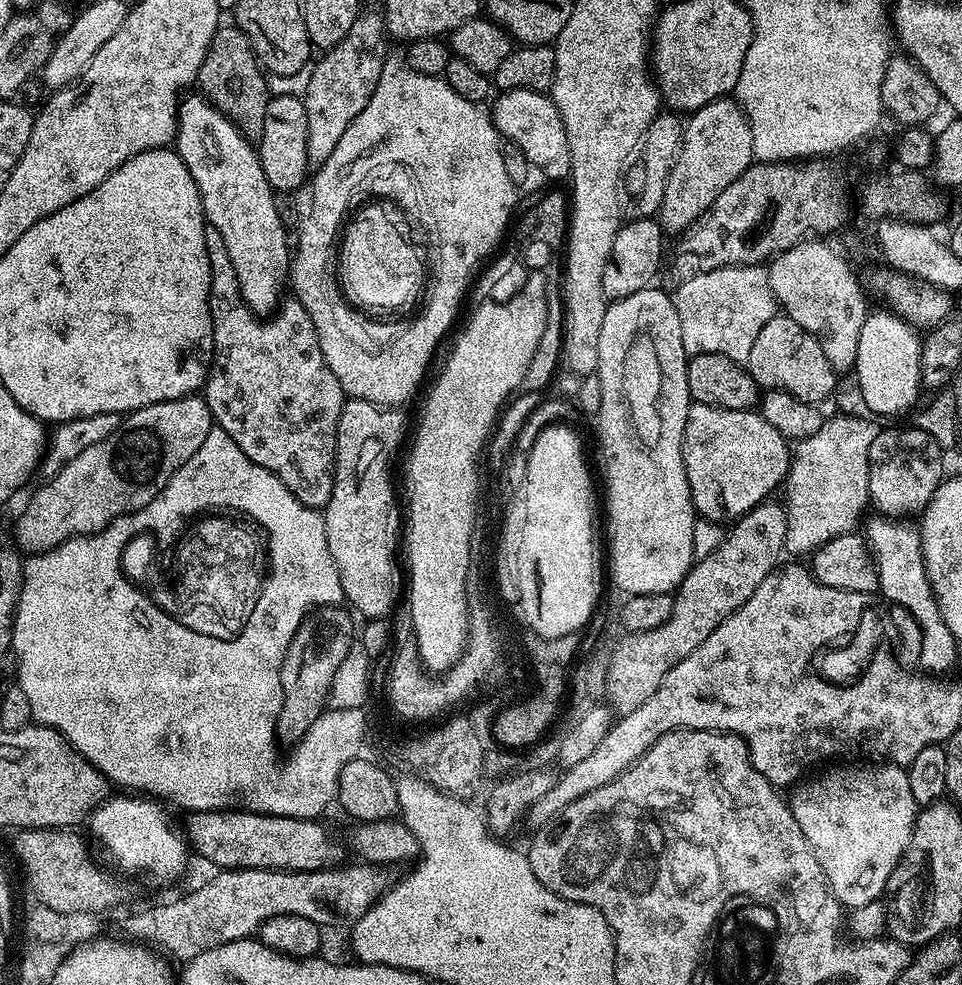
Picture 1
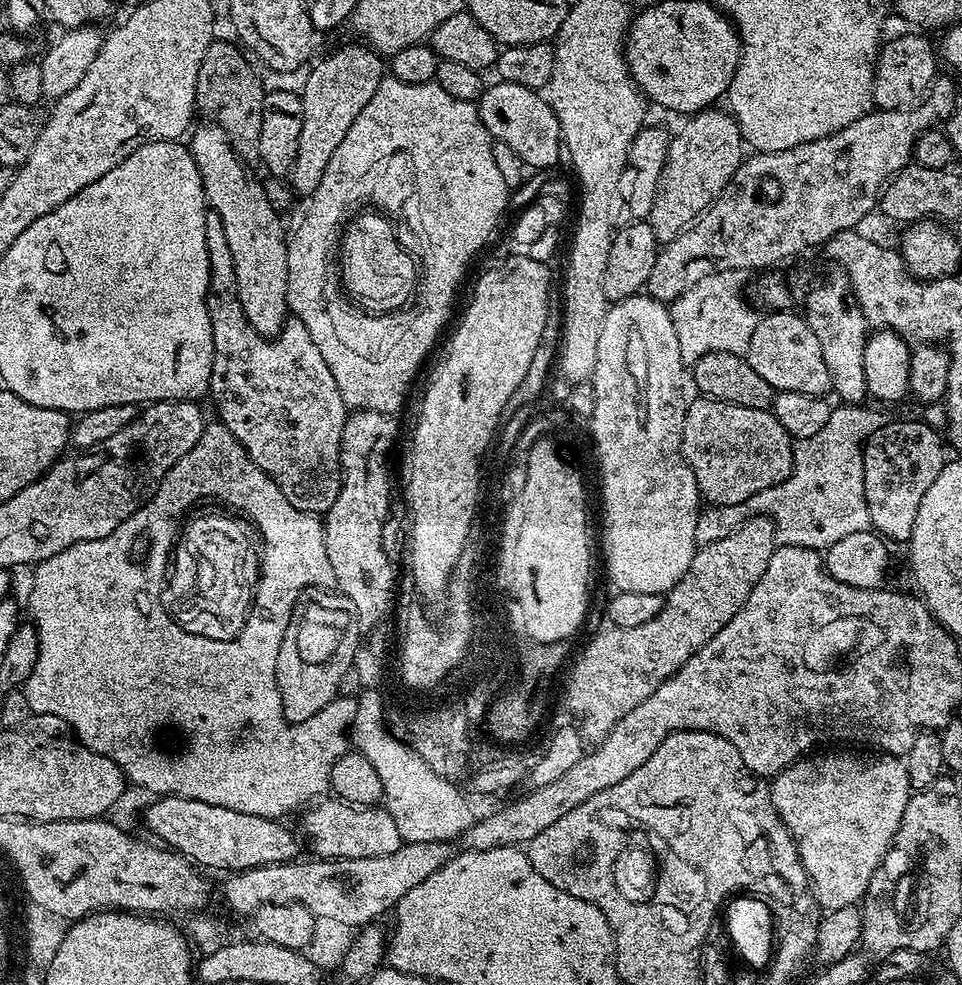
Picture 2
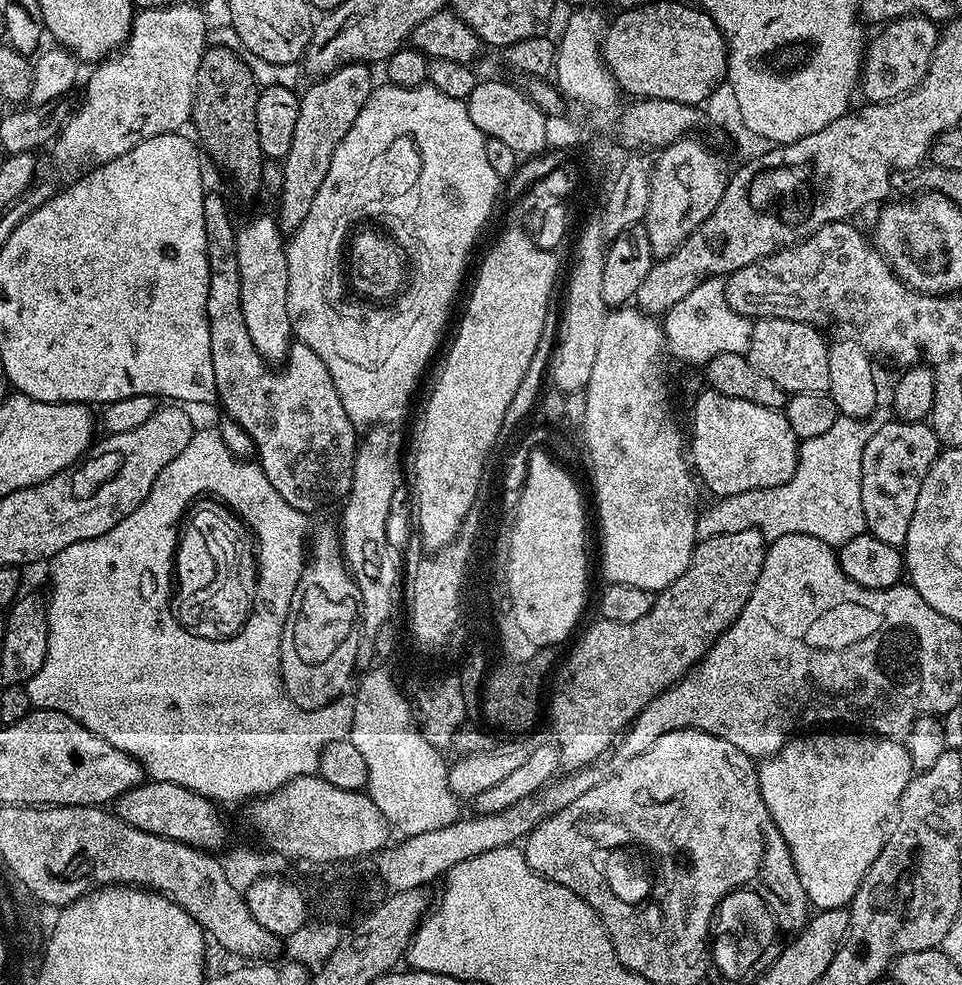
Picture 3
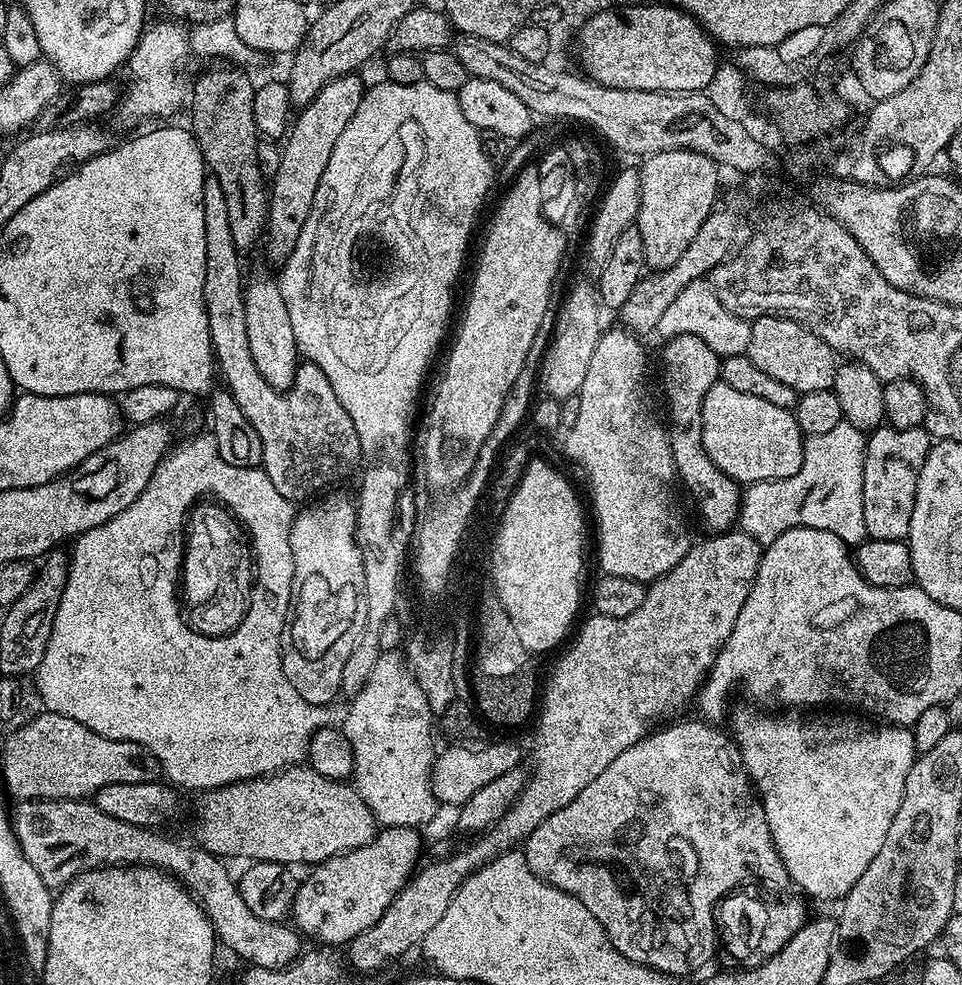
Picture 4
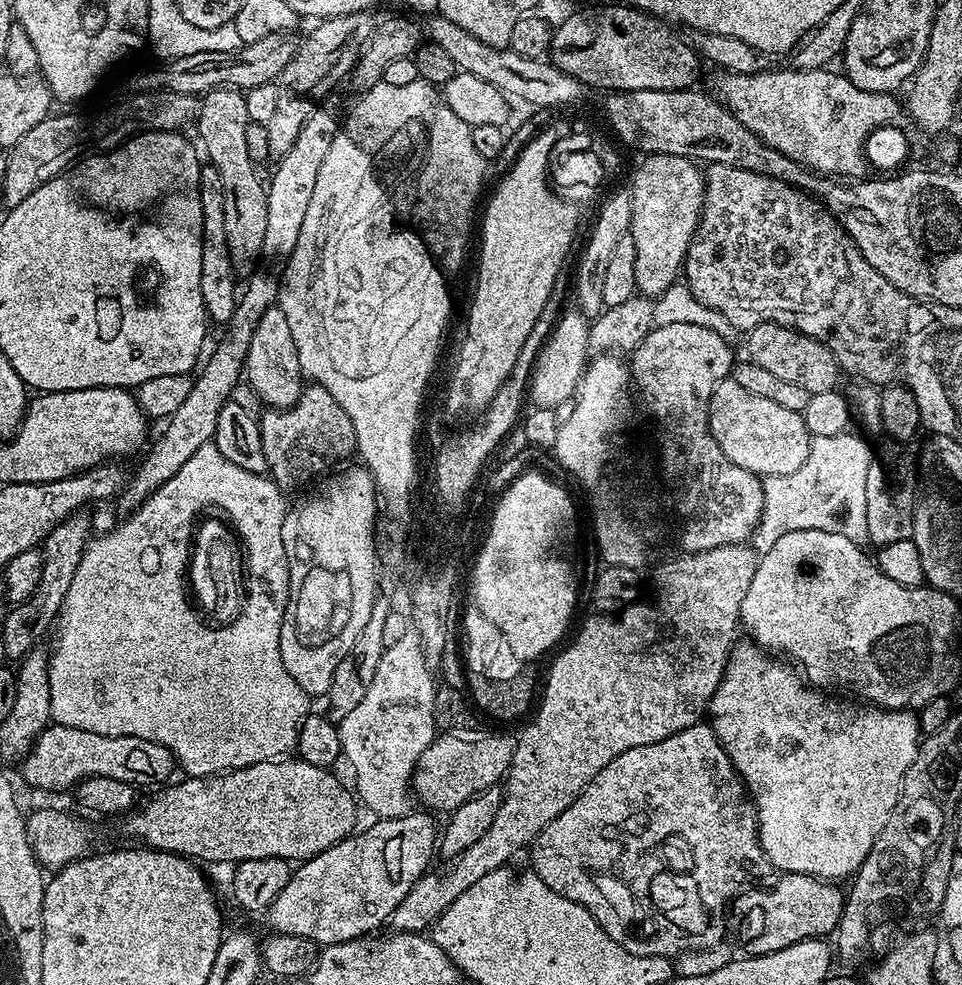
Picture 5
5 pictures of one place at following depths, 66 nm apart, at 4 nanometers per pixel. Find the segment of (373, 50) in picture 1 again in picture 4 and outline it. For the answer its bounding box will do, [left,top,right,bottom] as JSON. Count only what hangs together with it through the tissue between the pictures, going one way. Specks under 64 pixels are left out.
[262,74,366,266]

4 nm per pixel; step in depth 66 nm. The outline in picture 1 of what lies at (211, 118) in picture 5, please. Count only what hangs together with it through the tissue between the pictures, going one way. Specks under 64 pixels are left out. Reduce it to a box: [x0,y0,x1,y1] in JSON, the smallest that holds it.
[198,26,270,141]

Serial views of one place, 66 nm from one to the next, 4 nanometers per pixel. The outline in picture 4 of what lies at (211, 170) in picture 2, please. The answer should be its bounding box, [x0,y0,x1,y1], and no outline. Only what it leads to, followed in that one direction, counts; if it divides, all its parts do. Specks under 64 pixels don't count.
[244,272,298,390]

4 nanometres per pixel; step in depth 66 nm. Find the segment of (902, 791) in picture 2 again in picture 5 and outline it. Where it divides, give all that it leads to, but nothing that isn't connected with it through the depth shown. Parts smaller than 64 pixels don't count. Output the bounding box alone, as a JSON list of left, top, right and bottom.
[710,638,922,882]

